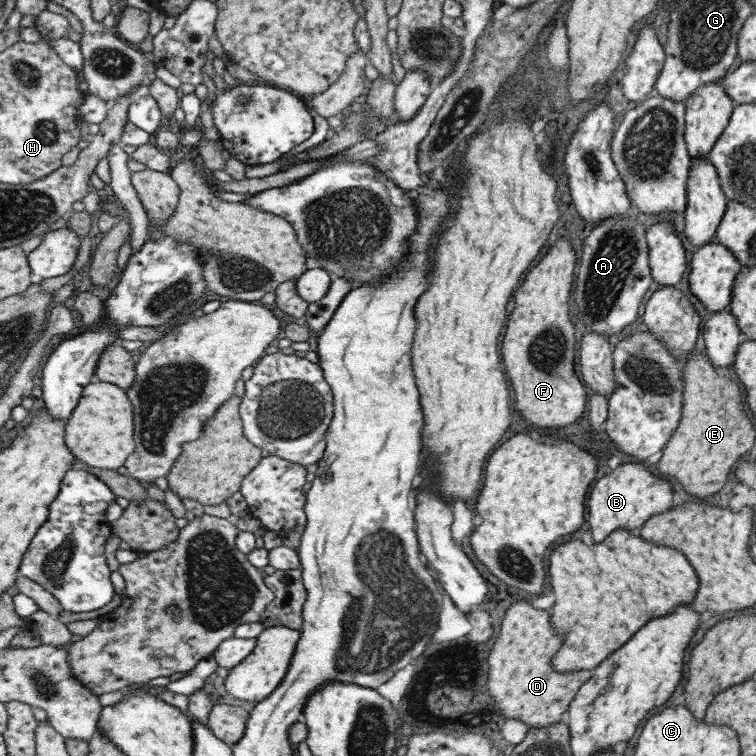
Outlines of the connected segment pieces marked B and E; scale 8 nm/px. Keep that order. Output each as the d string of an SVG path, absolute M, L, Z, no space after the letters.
M626 463L617 466L609 475L598 479L587 498L587 524L593 542L601 542L614 530L632 531L648 521L654 514L661 514L673 506L671 483L651 475L645 464Z
M692 350L686 356L681 373L684 389L680 419L662 450L656 470L665 476L671 476L687 494L694 496L696 500L703 500L706 496L711 496L723 488L731 466L742 454L749 452L755 440L755 426L743 411L743 401L741 401L737 384L730 381L724 374L717 372L708 361L706 354Z

